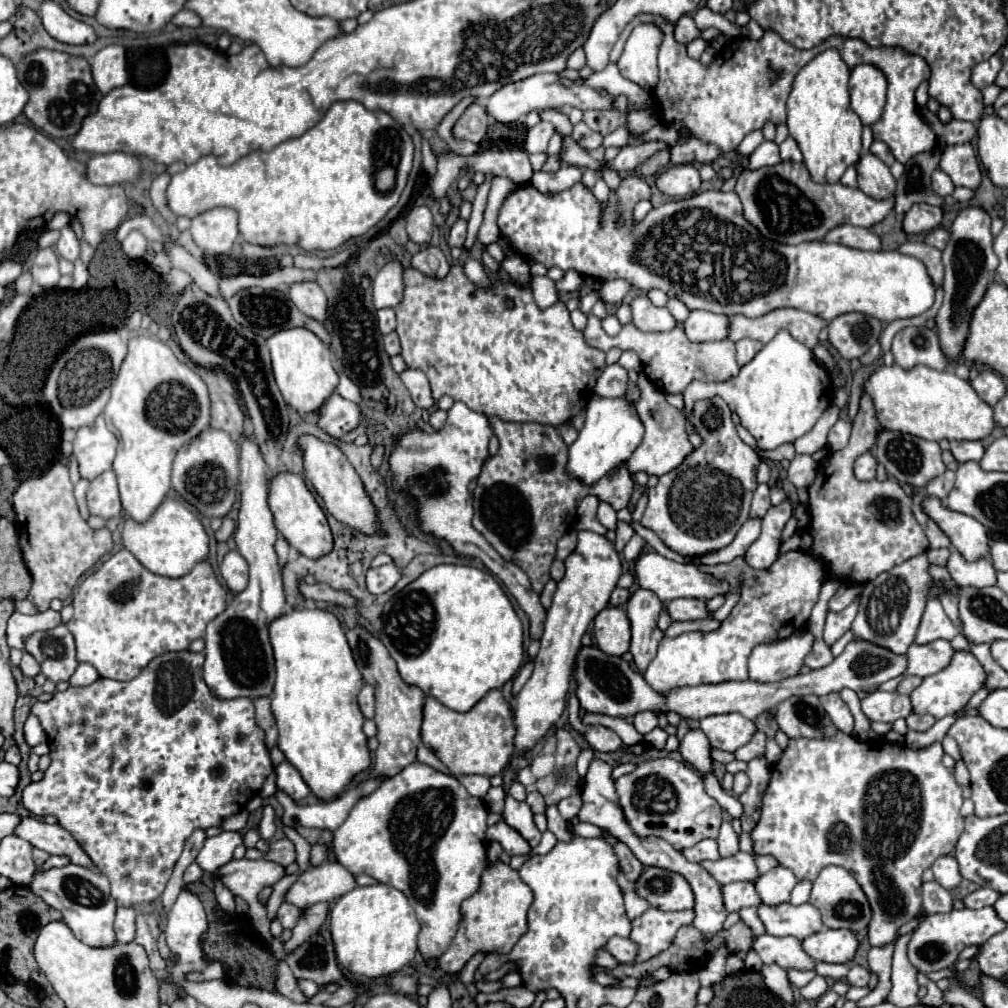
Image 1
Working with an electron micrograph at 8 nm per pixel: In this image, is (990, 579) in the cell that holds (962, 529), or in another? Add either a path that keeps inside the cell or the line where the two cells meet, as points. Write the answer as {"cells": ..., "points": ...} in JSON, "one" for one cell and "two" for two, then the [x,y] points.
{"cells":"two","points":[[952,548],[956,549],[960,554],[962,554],[962,556],[967,561],[974,561],[979,560],[980,558],[989,557]]}

